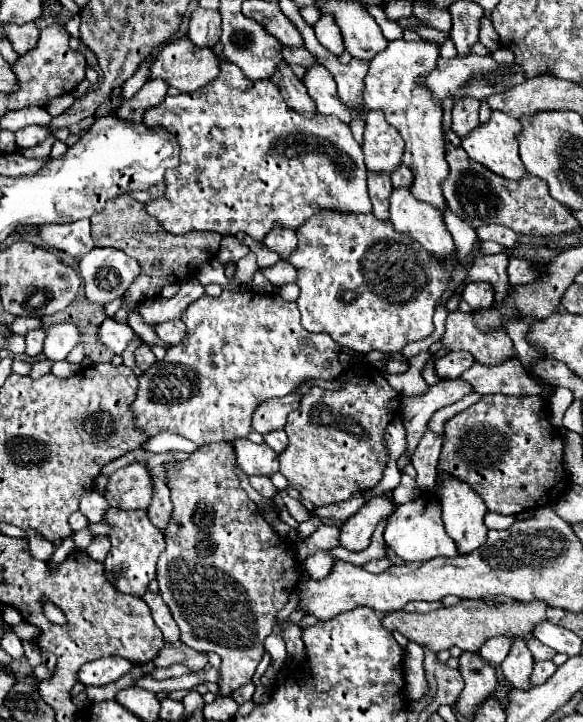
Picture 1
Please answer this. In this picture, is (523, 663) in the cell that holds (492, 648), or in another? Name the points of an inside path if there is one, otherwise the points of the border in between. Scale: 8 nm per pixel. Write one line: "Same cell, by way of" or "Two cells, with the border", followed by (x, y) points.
Two cells, with the border (500, 665), (503, 661), (505, 661), (507, 655), (509, 655), (510, 653), (511, 647), (513, 646), (512, 638)

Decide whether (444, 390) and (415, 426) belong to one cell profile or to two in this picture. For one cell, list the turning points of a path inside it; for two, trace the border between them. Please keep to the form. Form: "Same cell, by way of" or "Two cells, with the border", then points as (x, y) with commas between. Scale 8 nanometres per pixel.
Same cell, by way of (429, 405)

